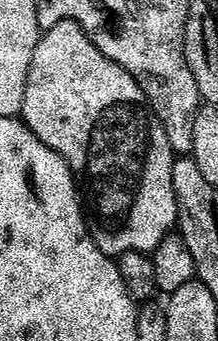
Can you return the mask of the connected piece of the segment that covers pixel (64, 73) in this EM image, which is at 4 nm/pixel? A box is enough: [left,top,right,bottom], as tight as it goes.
[19,20,177,256]

